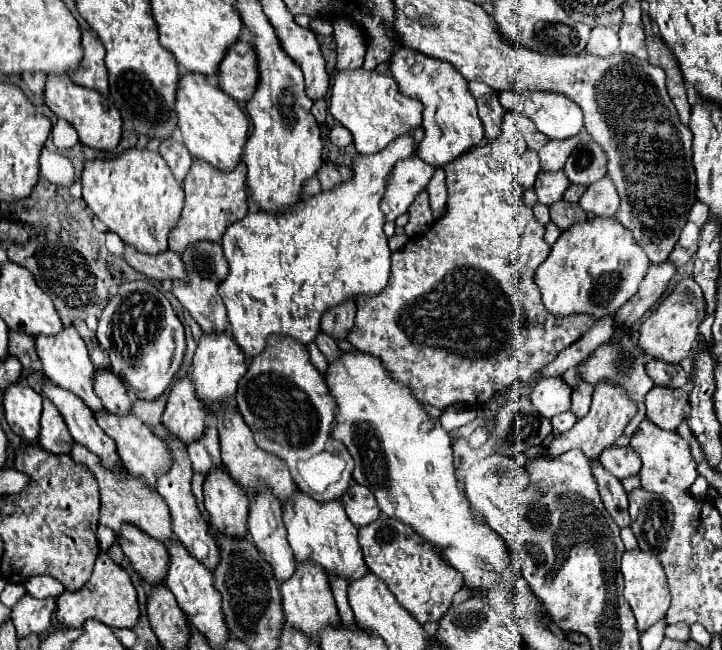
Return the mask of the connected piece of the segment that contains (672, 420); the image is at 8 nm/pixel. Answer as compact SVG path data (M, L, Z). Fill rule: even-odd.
M654 385L646 395L646 417L660 429L674 431L688 411L686 389L668 389Z

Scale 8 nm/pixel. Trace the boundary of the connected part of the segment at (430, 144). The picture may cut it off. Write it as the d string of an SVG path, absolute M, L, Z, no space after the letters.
M400 47L390 57L390 73L404 95L416 97L424 105L424 139L416 149L416 155L422 161L434 167L444 167L482 141L484 127L476 111L476 99L468 91L466 79L456 69L450 69L446 63L436 63L436 59L428 59L408 47Z

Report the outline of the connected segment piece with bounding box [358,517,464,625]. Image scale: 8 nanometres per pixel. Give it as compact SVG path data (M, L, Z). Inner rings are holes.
M378 517L376 521L360 529L358 539L368 569L374 571L388 585L396 601L418 623L424 625L430 621L438 621L450 609L454 595L464 585L462 575L460 571L450 567L430 543L422 541L412 527L392 517Z

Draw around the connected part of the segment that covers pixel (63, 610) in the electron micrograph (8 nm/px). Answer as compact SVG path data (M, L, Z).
M100 553L90 581L80 591L64 591L56 599L56 619L66 627L80 627L86 619L96 619L100 623L106 623L108 627L134 627L138 621L138 601L136 601L136 589L130 583L128 573L116 565L106 553Z

